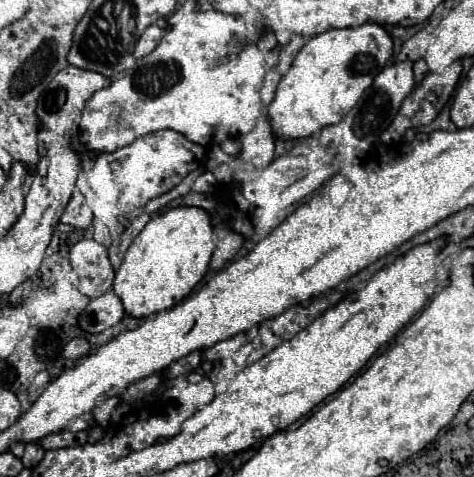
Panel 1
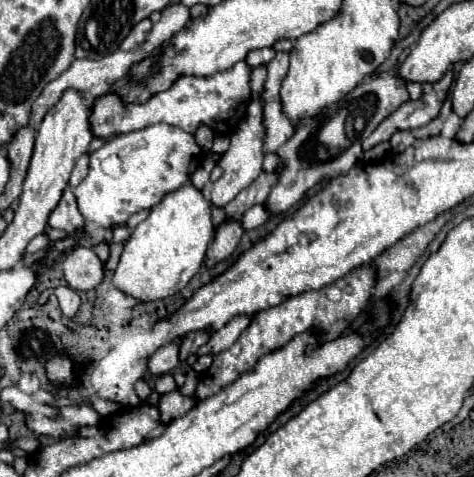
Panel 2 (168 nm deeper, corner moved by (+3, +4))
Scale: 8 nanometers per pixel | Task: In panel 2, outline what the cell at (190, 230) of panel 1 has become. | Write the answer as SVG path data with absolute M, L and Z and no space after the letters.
M185 184L151 208L149 216L133 230L131 238L123 244L117 272L113 272L113 284L137 302L155 302L175 296L199 272L211 238L209 202L197 188Z

